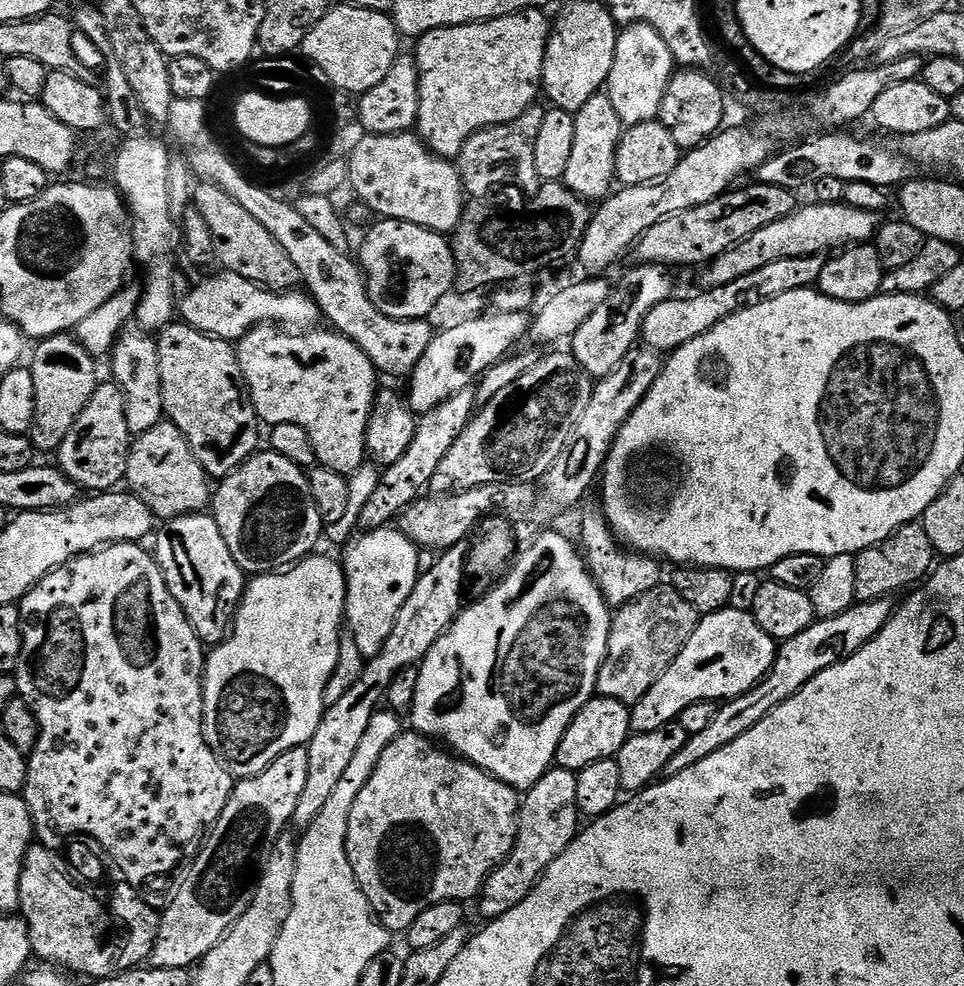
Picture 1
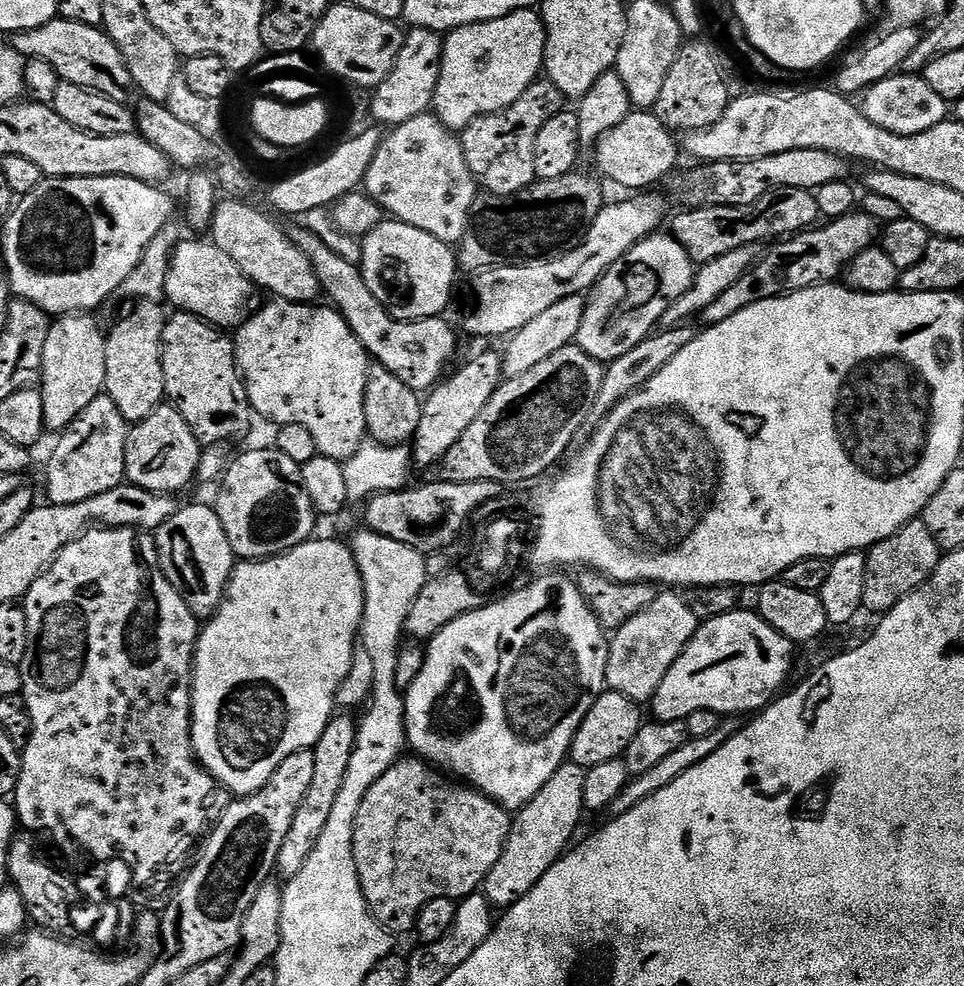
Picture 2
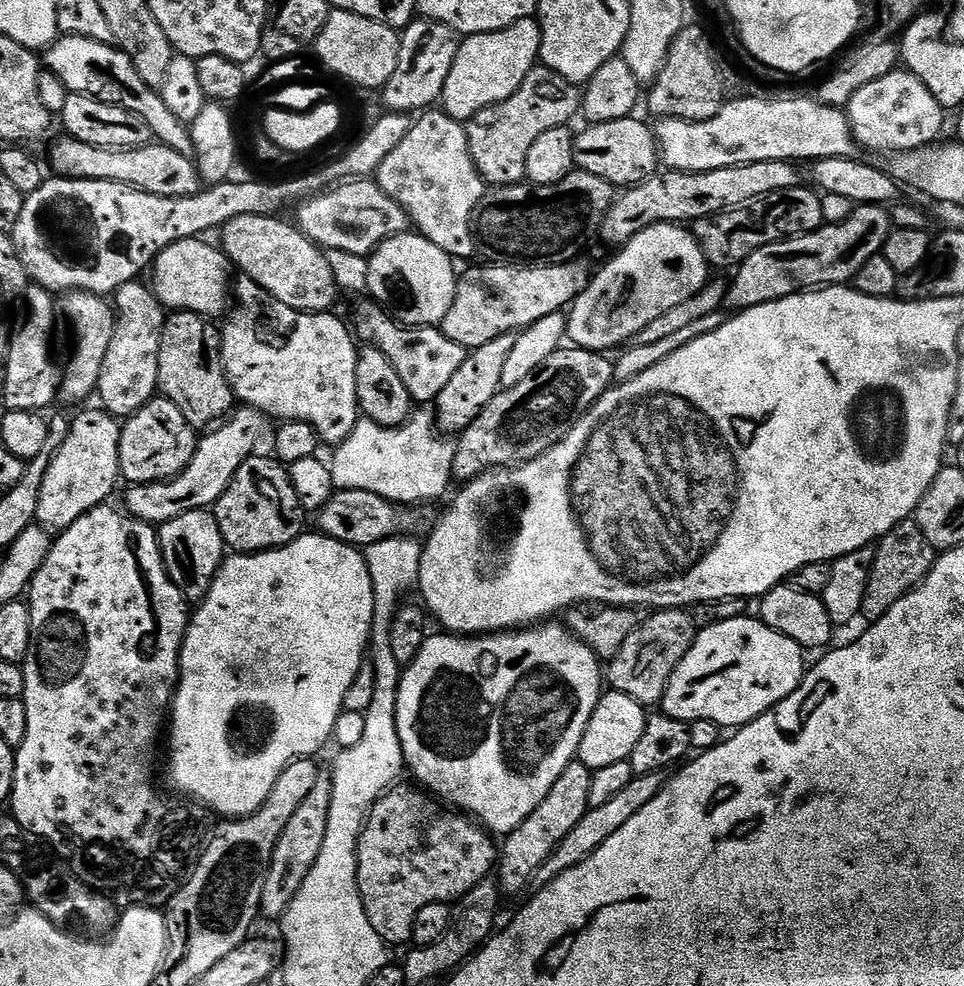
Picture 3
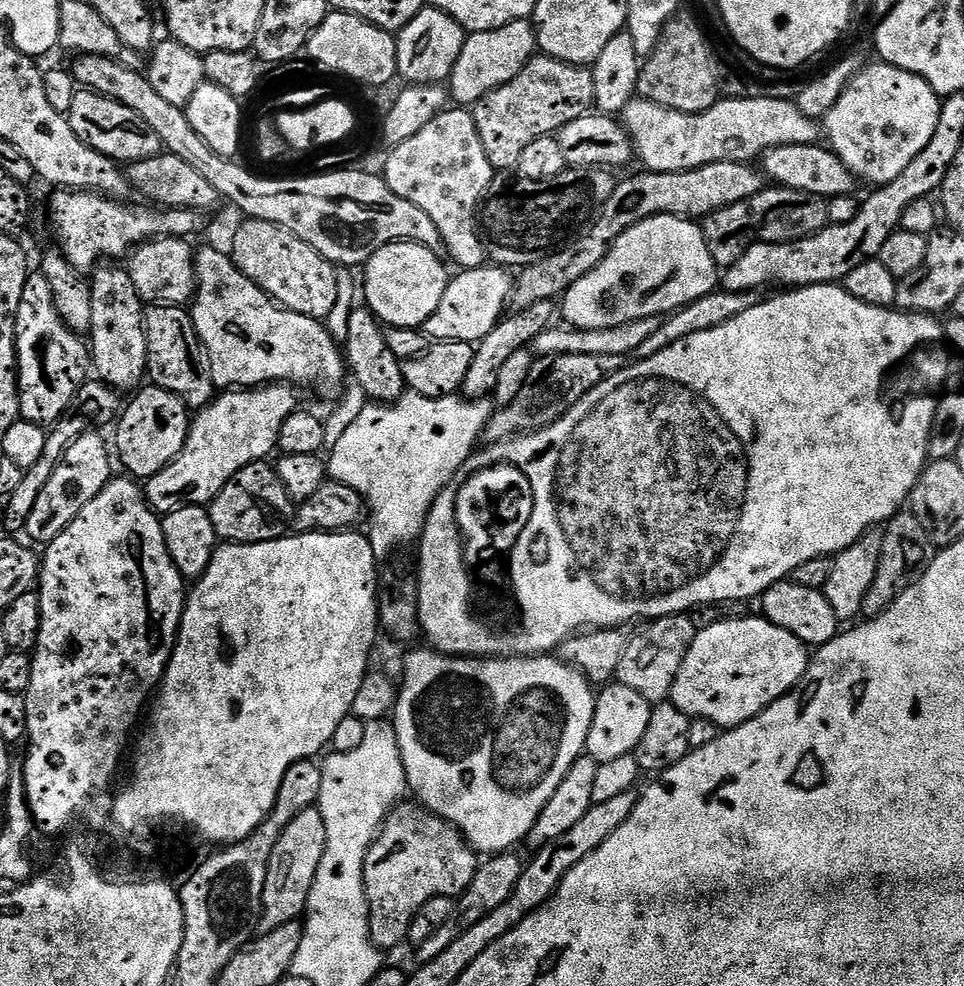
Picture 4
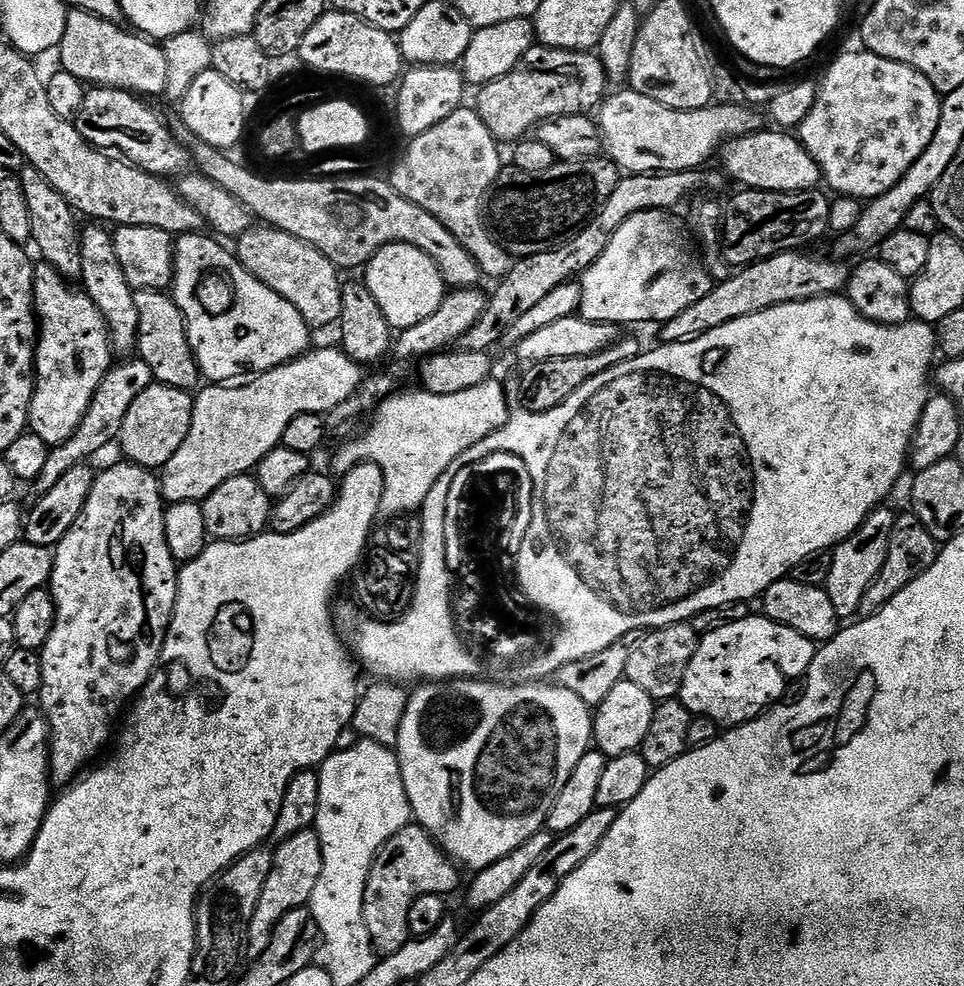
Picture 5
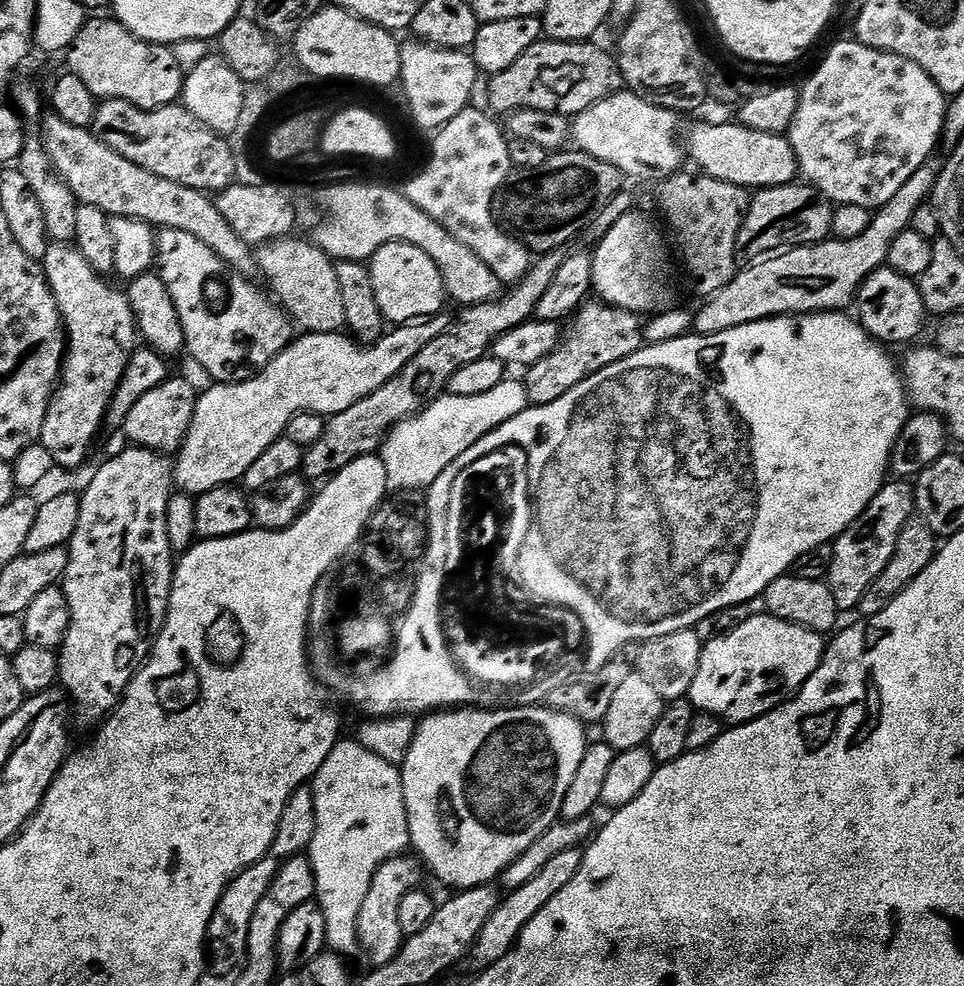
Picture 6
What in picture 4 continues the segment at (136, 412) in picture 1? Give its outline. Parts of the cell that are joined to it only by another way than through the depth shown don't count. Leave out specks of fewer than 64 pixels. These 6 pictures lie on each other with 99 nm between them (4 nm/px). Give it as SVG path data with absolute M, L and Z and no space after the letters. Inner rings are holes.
M97 267L90 276L90 303L94 313L90 329L90 364L95 375L104 383L128 394L139 389L145 383L148 374L148 343L144 332L146 304L140 299L138 290L134 290L134 282L127 267L104 267Z

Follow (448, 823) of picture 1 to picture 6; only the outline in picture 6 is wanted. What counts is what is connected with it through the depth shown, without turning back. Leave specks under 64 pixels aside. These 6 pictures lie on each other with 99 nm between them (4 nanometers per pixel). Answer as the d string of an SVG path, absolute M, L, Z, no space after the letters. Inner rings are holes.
M405 854L394 856L384 864L372 879L370 890L366 890L366 902L362 902L362 910L358 910L358 938L360 939L359 951L369 960L372 968L386 966L386 962L394 962L400 953L402 937L398 926L398 906L402 898L410 894L410 890L421 887L420 872L422 864L415 855Z

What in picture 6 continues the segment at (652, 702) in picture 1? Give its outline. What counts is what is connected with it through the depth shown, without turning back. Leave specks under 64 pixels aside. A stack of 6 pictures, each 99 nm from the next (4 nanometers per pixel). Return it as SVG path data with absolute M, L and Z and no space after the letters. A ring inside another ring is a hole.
M749 615L748 620L737 628L705 643L704 653L698 662L698 674L694 674L694 682L687 695L687 699L692 701L693 709L714 714L732 726L747 724L749 720L757 720L759 716L764 716L795 696L814 674L814 670L818 670L826 647L825 637L821 633L811 632L790 622L782 622L782 618L759 615Z

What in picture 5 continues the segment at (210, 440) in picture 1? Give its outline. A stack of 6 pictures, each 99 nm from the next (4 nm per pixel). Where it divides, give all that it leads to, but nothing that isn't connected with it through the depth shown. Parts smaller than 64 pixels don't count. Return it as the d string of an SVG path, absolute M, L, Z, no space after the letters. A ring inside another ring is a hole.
M147 288L136 292L134 307L138 309L138 356L150 366L153 381L185 390L195 389L202 380L200 367L188 341L184 315L175 300L167 291Z

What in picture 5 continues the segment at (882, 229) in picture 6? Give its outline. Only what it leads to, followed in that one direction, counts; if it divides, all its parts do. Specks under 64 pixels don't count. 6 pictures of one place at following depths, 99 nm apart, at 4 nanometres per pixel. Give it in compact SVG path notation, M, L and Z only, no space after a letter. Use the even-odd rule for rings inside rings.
M803 251L779 252L777 256L767 256L755 264L741 267L737 276L717 283L694 306L686 306L678 318L670 318L659 329L660 344L680 344L684 340L693 340L695 336L718 330L726 322L758 314L767 308L782 306L786 302L802 302L819 296L835 296L843 293L848 286L849 265L843 259L815 260L812 256L803 256Z

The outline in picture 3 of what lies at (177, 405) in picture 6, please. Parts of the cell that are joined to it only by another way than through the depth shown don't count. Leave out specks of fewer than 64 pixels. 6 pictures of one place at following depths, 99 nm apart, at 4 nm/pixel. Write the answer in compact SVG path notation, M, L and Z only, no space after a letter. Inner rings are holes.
M162 394L152 397L140 410L123 421L120 429L120 475L128 484L172 480L188 465L198 443L197 429L186 422L186 414Z

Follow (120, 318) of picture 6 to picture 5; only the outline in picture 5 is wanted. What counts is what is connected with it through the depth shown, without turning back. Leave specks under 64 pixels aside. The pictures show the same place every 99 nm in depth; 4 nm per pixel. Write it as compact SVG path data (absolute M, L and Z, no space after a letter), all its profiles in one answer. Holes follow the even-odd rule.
M40 262L34 267L34 302L38 321L36 389L30 404L28 426L30 431L38 434L38 438L42 438L42 442L55 446L66 442L66 438L76 433L102 378L106 378L106 374L114 367L112 339L106 318L102 318L102 310L98 310L88 293L65 280L50 264Z

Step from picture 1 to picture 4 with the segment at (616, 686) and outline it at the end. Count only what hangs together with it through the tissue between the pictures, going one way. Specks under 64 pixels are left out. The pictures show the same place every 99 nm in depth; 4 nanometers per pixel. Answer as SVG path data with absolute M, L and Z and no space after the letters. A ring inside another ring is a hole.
M688 614L661 616L649 624L652 625L645 632L629 639L626 654L622 654L622 662L618 662L615 679L630 686L630 690L635 690L637 694L642 694L642 698L646 698L649 704L655 706L665 703L671 697L678 670L682 670L682 662L694 642L697 631Z

